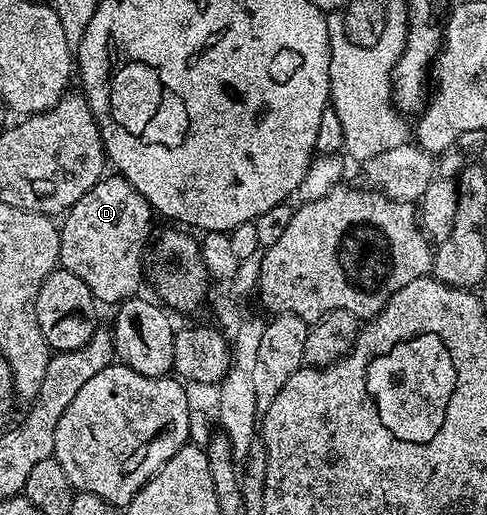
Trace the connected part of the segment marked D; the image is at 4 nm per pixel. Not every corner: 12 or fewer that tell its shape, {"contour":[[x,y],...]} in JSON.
{"contour":[[103,176],[60,222],[61,269],[102,304],[139,293],[156,219]]}

